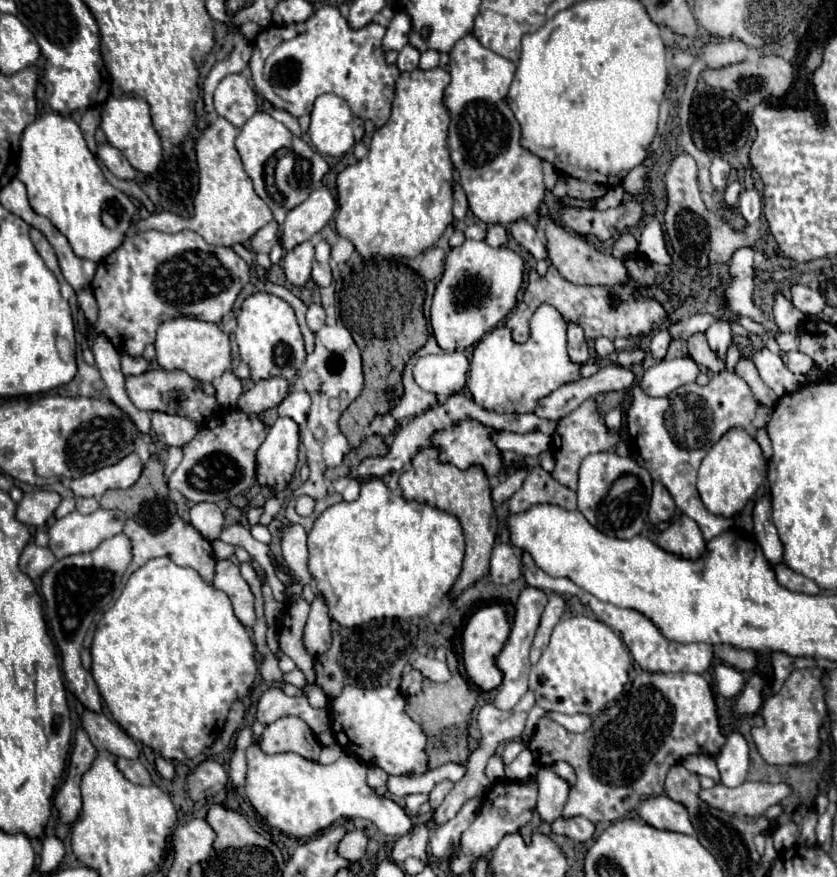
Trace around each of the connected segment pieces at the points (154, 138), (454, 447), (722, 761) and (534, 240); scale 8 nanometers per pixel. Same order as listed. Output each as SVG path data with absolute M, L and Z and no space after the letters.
M129 96L129 98L109 98L105 102L101 128L107 136L107 142L113 144L115 148L119 148L135 170L145 172L145 174L151 174L151 172L157 170L157 166L161 164L161 158L163 158L161 138L159 138L157 130L153 128L153 122L151 122L151 116L149 116L149 104L145 100L133 98L133 96Z
M461 420L457 424L451 424L447 428L441 428L433 434L431 438L431 446L435 446L439 450L439 460L441 462L449 462L449 464L455 464L457 468L461 470L469 470L471 466L481 466L485 470L485 474L489 478L493 476L499 476L501 468L503 468L503 462L501 462L501 452L499 448L493 444L493 434L497 430L477 422L477 420Z
M733 732L717 754L717 768L721 772L721 784L727 788L735 788L745 782L749 768L749 746L739 732Z
M517 220L517 222L513 222L513 226L511 226L511 236L513 236L521 246L525 246L537 260L547 258L545 244L539 240L535 228L533 228L527 220Z

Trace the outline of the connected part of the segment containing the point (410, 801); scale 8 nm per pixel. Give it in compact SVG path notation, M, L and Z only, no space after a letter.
M409 794L409 796L405 798L405 810L407 810L411 816L415 816L415 814L419 812L419 806L421 806L423 802L427 802L427 796L425 796L425 794Z

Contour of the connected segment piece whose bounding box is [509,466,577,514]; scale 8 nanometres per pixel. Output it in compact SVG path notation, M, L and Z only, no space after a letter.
M535 466L529 470L525 484L509 498L509 510L517 514L537 502L553 502L567 510L577 508L575 492L565 488L563 484L557 484L557 480L553 480L551 474L545 472L541 466Z

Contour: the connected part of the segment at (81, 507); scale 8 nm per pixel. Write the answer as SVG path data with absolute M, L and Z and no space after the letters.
M75 498L75 500L77 500L77 512L81 514L89 514L99 508L99 502L95 498Z

